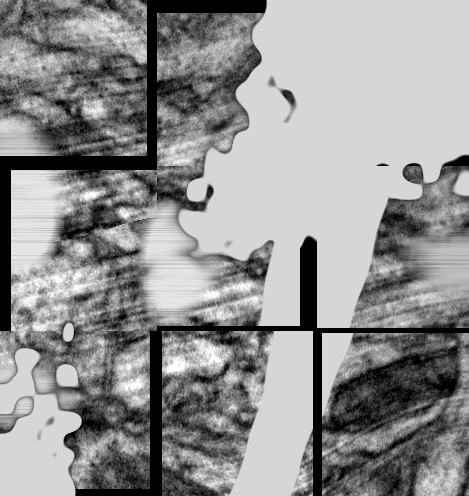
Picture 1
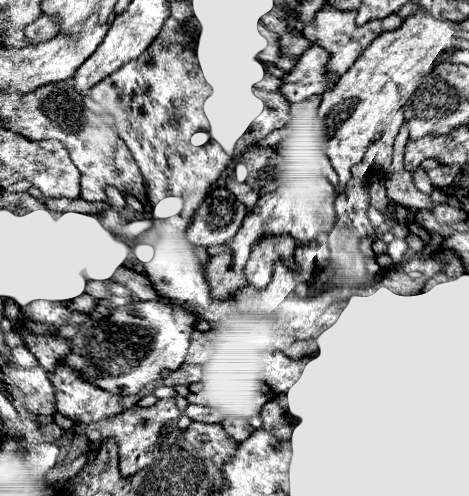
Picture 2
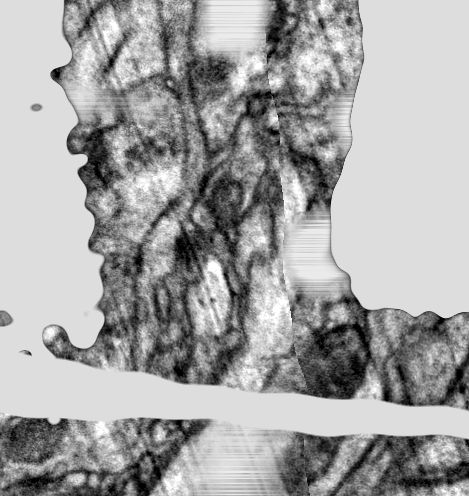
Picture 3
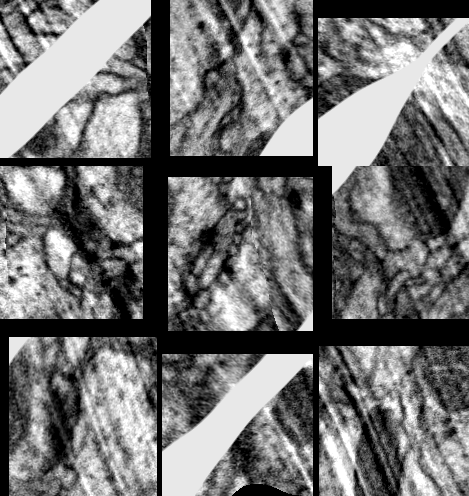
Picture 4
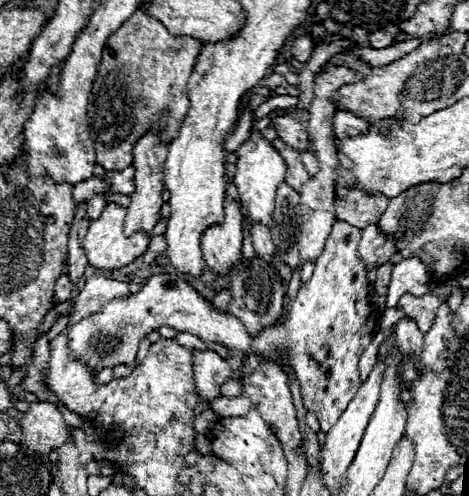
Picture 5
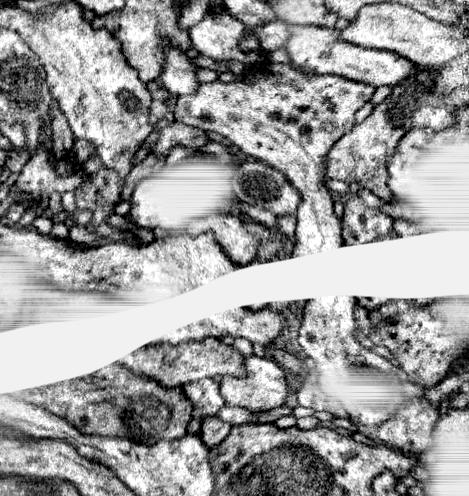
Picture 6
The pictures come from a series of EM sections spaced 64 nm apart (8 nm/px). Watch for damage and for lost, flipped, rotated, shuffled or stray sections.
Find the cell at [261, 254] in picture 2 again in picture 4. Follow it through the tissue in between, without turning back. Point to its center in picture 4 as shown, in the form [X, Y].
[71, 118]

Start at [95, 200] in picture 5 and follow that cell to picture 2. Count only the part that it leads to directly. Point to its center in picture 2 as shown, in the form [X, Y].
[209, 415]

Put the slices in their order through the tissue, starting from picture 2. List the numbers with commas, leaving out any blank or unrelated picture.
2, 6, 5, 3, 1, 4

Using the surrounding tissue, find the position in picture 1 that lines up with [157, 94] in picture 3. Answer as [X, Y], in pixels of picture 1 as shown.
[88, 104]

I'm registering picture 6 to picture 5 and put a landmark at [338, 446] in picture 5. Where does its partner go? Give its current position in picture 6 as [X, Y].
[385, 72]

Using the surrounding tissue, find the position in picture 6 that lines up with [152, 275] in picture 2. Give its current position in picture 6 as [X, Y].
[348, 310]

